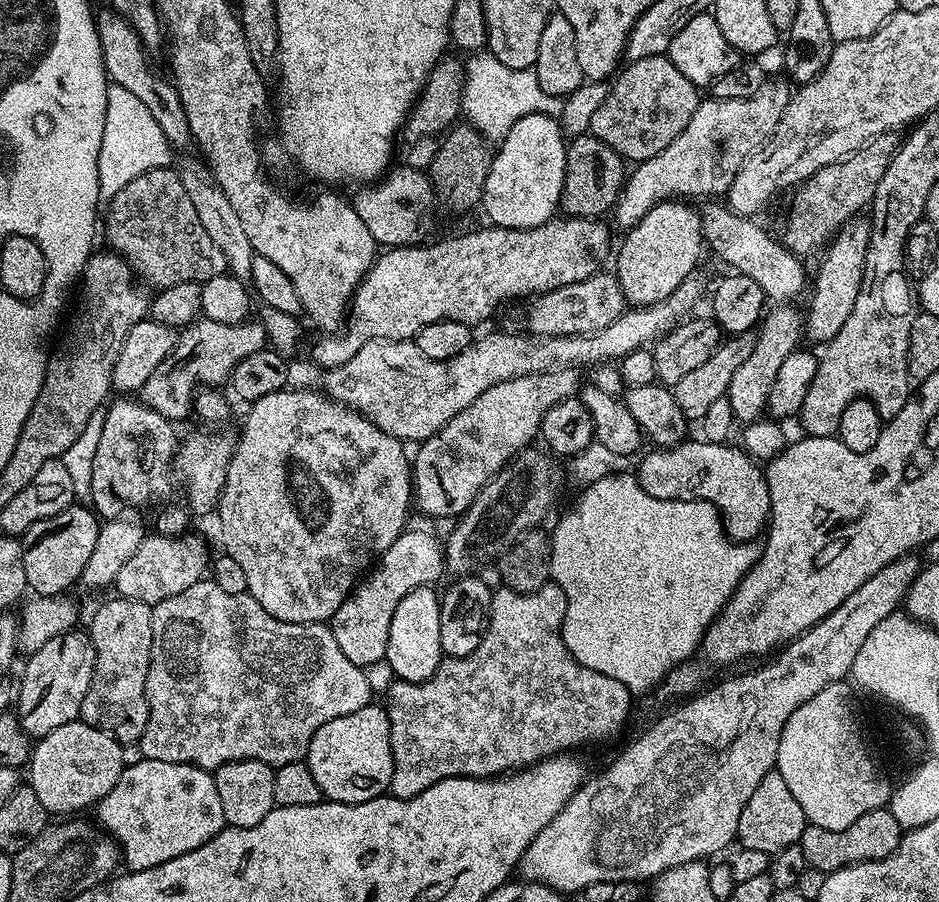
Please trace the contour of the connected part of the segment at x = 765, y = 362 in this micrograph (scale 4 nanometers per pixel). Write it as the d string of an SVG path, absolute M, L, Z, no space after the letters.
M778 304L771 307L761 319L756 332L753 353L742 366L738 366L730 380L727 398L735 419L742 424L752 423L759 419L767 409L768 396L774 384L775 375L786 358L799 347L799 340L804 328L803 317L800 316L793 305Z

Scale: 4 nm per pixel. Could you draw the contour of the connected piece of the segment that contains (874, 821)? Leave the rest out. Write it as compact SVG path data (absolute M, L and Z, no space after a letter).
M882 807L870 810L870 814L862 814L862 818L846 826L846 830L822 830L822 826L808 824L799 844L802 846L802 854L806 854L808 867L829 873L851 864L881 860L894 854L894 850L898 850L900 845L901 835L902 829L894 814L887 807Z

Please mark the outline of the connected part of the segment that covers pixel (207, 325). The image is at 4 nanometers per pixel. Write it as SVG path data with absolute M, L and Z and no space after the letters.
M196 320L187 328L179 329L176 345L166 362L146 378L142 402L167 420L179 422L187 412L193 411L194 397L201 386L223 385L242 358L262 350L267 344L268 335L259 322L223 324L217 320Z

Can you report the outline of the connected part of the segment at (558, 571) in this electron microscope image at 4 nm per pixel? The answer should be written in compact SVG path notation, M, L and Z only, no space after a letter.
M592 442L586 450L570 461L570 472L573 478L582 484L592 484L576 500L576 505L561 518L556 524L556 529L551 529L552 537L552 575L551 579L566 594L566 612L560 633L564 639L566 650L582 666L590 670L598 670L598 674L606 674L606 678L618 678L622 686L626 686L633 694L648 692L652 687L659 685L672 668L691 661L694 653L700 647L700 639L704 637L704 631L715 622L716 616L726 606L731 598L733 590L738 582L756 565L760 556L761 545L756 542L737 542L731 540L724 532L724 526L716 507L705 500L663 500L654 498L642 490L635 475L631 471L624 471L629 464L632 464L631 457L622 454L613 454L601 443Z

